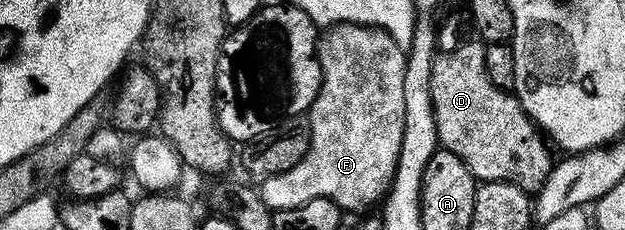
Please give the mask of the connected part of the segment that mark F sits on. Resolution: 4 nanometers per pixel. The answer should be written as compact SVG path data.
M333 25L322 30L319 38L319 62L321 63L321 75L323 78L321 79L321 87L317 91L317 99L309 110L309 124L311 126L311 146L309 151L305 155L305 159L301 159L301 163L297 163L297 167L289 167L289 171L285 171L281 175L273 175L261 182L263 202L272 211L297 207L301 203L309 203L309 199L317 199L318 197L328 197L330 201L335 202L339 206L340 210L360 211L359 209L373 204L375 200L378 202L386 194L395 172L395 165L399 162L401 139L403 138L403 128L405 127L405 71L407 70L407 54L403 48L384 29L378 29L375 25Z

